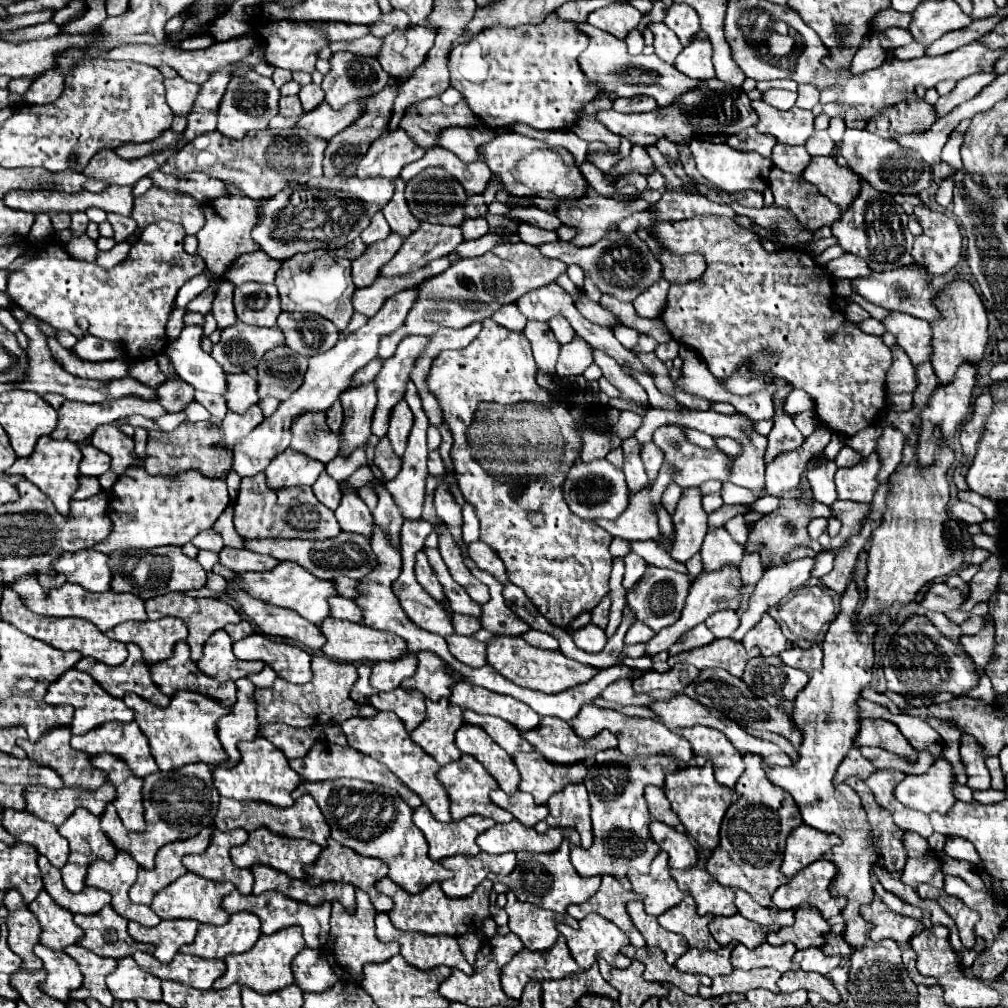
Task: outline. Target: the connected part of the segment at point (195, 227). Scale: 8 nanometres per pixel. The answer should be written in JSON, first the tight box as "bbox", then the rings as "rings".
{"bbox":[131,186,203,234],"rings":[[[151,186],[143,196],[135,198],[131,218],[143,230],[157,220],[177,222],[185,228],[187,234],[197,234],[203,224],[203,206],[181,192],[165,192],[157,186]]]}

